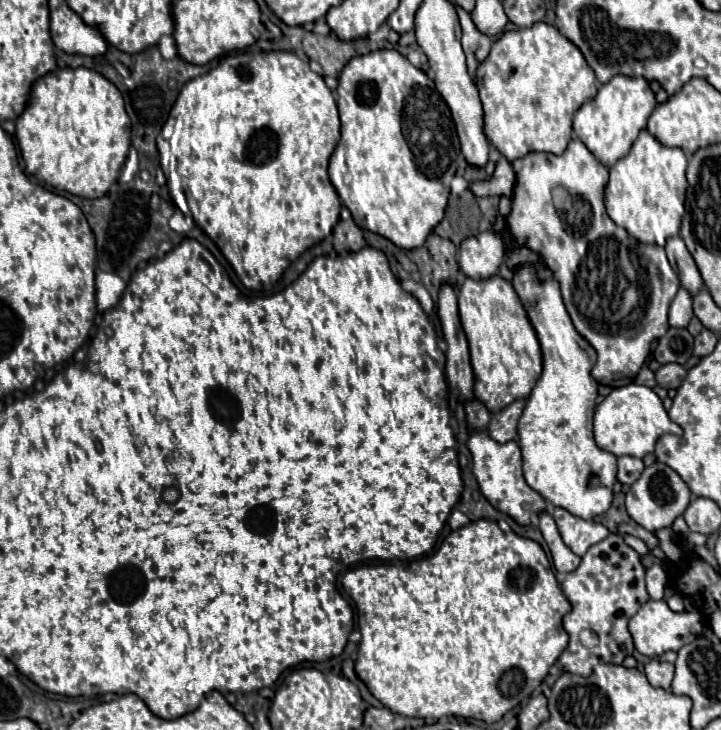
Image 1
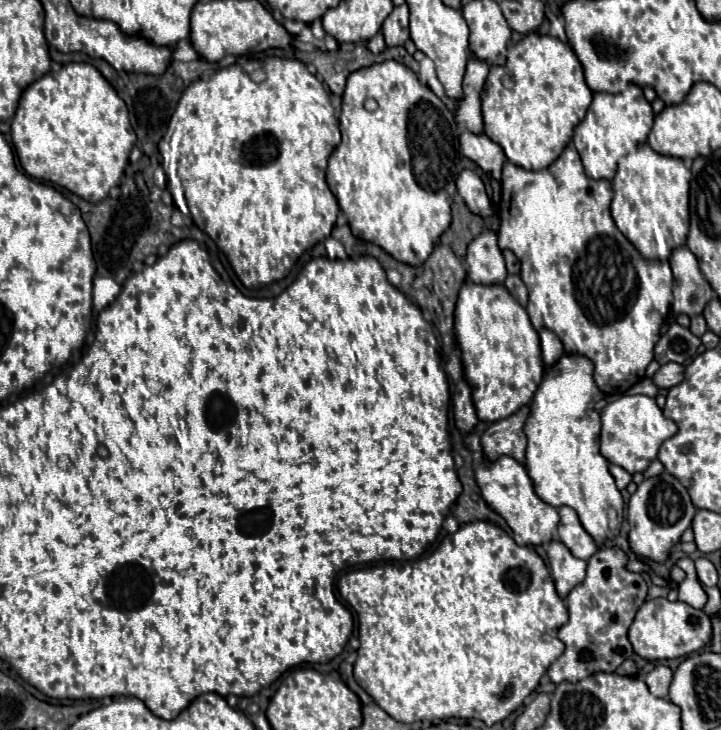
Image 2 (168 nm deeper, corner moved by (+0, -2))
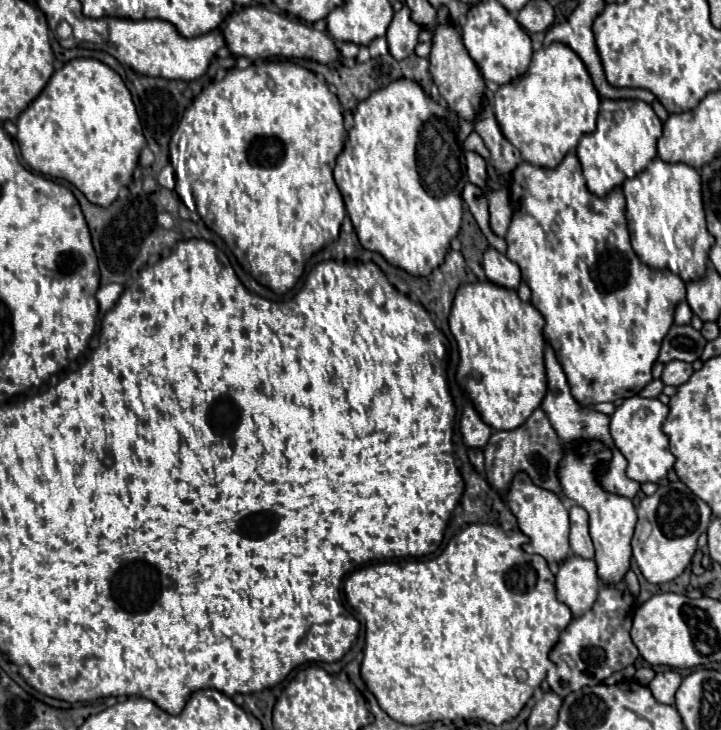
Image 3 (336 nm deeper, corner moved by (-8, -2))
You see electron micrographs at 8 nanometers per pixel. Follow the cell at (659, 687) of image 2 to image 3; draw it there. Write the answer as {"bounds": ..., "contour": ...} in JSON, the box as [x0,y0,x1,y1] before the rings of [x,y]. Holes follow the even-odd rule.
{"bounds":[648,670,682,704],"contour":[[[664,670],[654,676],[654,680],[648,684],[648,688],[652,690],[652,694],[658,702],[674,704],[674,694],[676,694],[680,682],[682,682],[682,678],[676,670]]]}

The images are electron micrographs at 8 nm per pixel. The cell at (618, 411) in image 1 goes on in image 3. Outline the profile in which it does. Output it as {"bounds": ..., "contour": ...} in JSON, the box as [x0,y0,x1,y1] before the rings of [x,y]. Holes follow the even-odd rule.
{"bounds":[610,396,676,484],"contour":[[[642,396],[626,398],[616,408],[616,412],[610,416],[610,436],[614,440],[614,446],[628,460],[626,474],[628,474],[628,478],[632,478],[640,484],[658,482],[674,466],[676,458],[670,454],[668,436],[662,430],[666,416],[668,416],[666,404],[662,404],[658,398],[642,398]]]}

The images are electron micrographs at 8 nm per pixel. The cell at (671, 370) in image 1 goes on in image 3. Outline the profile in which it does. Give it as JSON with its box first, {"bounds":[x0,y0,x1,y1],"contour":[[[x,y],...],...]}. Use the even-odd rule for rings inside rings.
{"bounds":[662,360,694,386],"contour":[[[672,360],[664,366],[662,382],[670,386],[682,386],[692,376],[692,372],[694,372],[692,364],[684,364],[682,360]]]}

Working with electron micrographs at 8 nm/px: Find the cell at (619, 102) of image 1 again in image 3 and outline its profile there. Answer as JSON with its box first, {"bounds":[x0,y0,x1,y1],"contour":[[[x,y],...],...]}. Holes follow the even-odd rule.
{"bounds":[576,98,662,196],"contour":[[[604,98],[600,104],[598,128],[592,134],[584,134],[576,148],[590,192],[596,196],[606,196],[614,186],[620,186],[626,178],[642,172],[648,162],[656,158],[656,142],[660,136],[662,122],[650,104],[642,100],[628,102]]]}

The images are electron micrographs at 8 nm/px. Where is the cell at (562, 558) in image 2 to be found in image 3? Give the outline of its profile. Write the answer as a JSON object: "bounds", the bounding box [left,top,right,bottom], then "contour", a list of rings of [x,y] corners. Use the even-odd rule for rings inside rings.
{"bounds":[556,554,600,616],"contour":[[[570,554],[556,574],[556,594],[574,616],[584,614],[596,600],[600,580],[596,574],[596,562]]]}

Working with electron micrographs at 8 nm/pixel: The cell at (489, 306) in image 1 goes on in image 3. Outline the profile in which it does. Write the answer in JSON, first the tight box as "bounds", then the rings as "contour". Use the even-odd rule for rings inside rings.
{"bounds":[450,282,546,430],"contour":[[[474,282],[462,284],[456,292],[452,312],[450,312],[450,330],[456,338],[460,352],[458,376],[462,386],[468,390],[474,408],[480,412],[482,420],[494,430],[514,430],[542,404],[546,394],[546,370],[544,370],[544,318],[530,304],[522,302],[516,290],[496,286],[492,282]]]}

